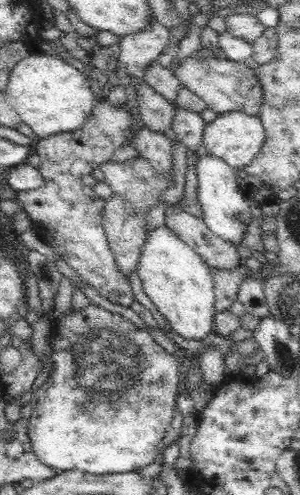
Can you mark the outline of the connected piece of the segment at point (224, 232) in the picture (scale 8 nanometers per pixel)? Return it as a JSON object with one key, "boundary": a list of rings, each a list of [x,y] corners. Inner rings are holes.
{"boundary":[[[200,152],[196,159],[196,175],[198,178],[197,197],[201,205],[203,218],[208,227],[224,240],[239,246],[246,223],[250,223],[249,203],[235,179],[235,170],[224,162],[206,152]]]}

